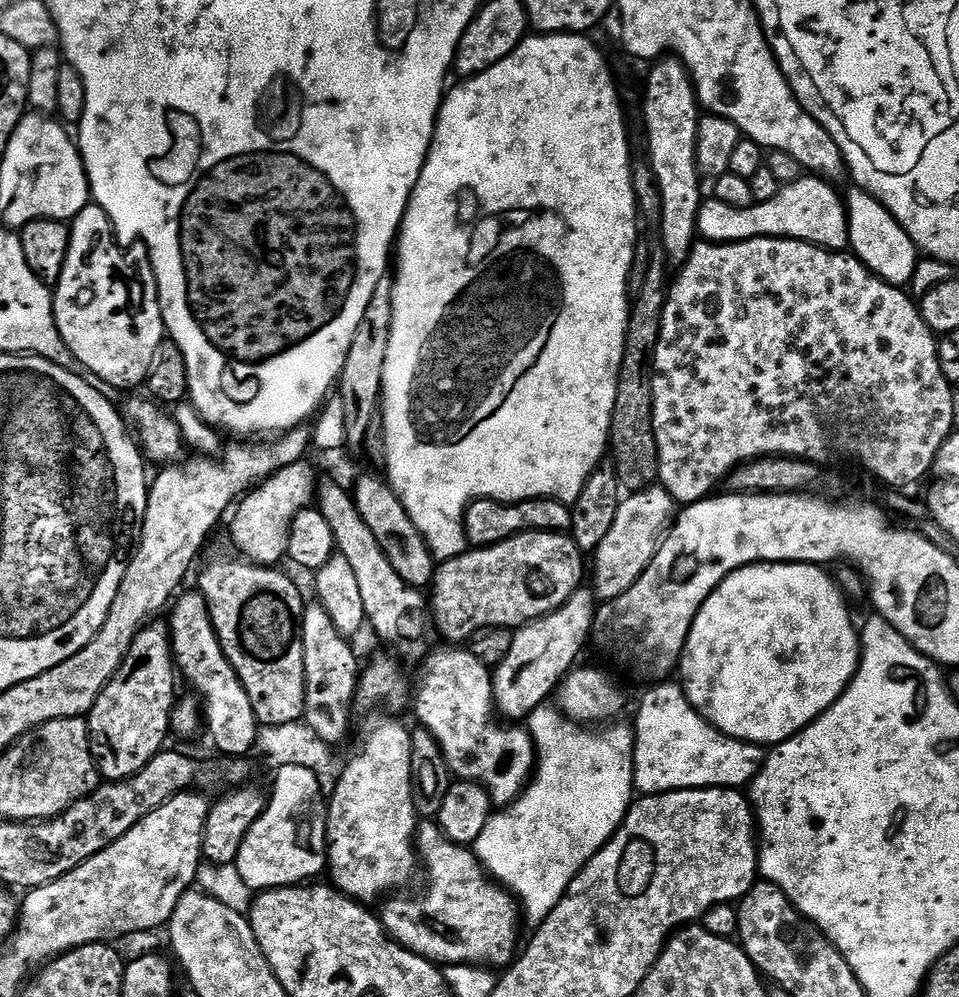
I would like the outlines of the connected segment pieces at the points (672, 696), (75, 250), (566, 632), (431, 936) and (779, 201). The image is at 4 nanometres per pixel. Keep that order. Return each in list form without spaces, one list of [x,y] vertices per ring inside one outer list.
[[[660,682],[644,696],[634,723],[637,793],[657,796],[687,788],[734,788],[751,785],[764,765],[765,749],[735,740],[703,720],[679,683]]]
[[[89,202],[83,210],[70,221],[70,246],[66,254],[66,266],[60,275],[60,281],[54,285],[52,305],[58,330],[62,334],[62,342],[86,366],[86,370],[94,370],[98,378],[110,382],[116,388],[127,390],[145,383],[152,369],[154,356],[158,354],[161,344],[166,339],[166,329],[160,295],[156,285],[156,275],[152,273],[151,260],[141,259],[140,272],[124,257],[125,249],[116,243],[116,233],[112,231],[112,223],[106,210],[95,202]]]
[[[581,586],[558,610],[524,625],[513,635],[510,654],[495,665],[492,678],[492,685],[496,687],[496,706],[505,721],[527,721],[534,710],[549,703],[548,695],[559,689],[565,676],[577,667],[580,651],[590,644],[597,607],[595,591]]]
[[[424,822],[417,827],[416,851],[423,871],[424,868],[428,871],[428,889],[417,900],[392,898],[383,905],[382,923],[389,936],[403,948],[410,949],[437,966],[470,964],[489,970],[507,969],[517,959],[516,943],[520,940],[520,924],[522,925],[522,909],[516,897],[489,876],[471,847],[450,842],[439,823]]]
[[[805,175],[793,184],[783,185],[770,202],[754,203],[748,208],[735,208],[715,198],[705,199],[700,206],[696,231],[701,241],[709,244],[741,244],[754,238],[801,240],[817,248],[844,250],[848,243],[848,209],[843,195],[818,176]]]

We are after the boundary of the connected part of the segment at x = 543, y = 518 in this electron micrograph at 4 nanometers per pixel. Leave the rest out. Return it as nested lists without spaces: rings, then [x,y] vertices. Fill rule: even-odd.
[[[545,496],[533,500],[520,500],[516,504],[504,504],[501,500],[482,498],[481,500],[474,500],[468,505],[464,515],[464,533],[468,535],[468,542],[472,548],[489,548],[500,542],[506,542],[523,532],[571,533],[575,517],[576,513],[569,505],[562,503],[561,500],[551,500]]]

